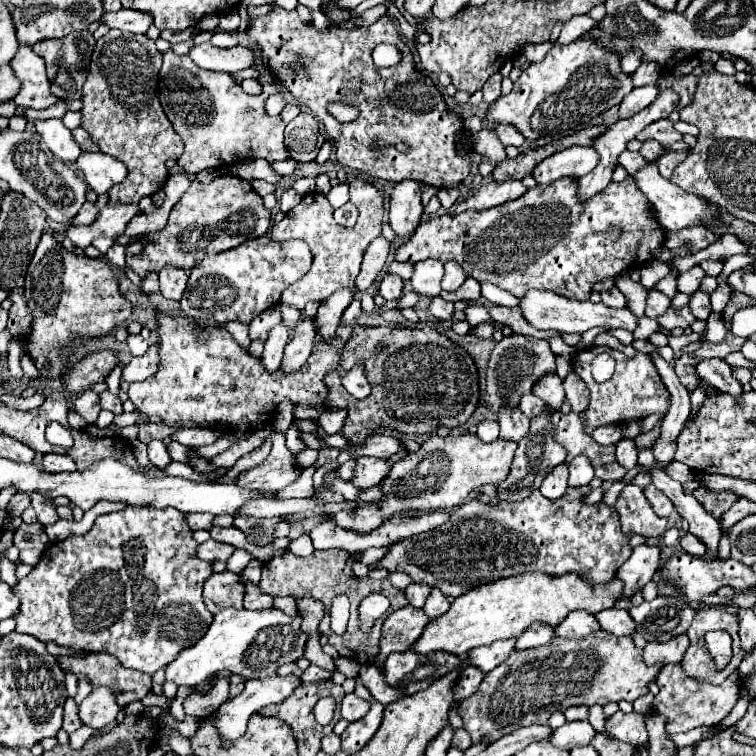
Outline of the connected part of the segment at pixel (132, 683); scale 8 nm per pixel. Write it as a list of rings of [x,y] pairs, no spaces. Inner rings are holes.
[[[85,654],[85,656],[59,656],[57,658],[63,672],[85,674],[93,688],[109,686],[117,694],[121,706],[141,700],[151,690],[151,676],[139,670],[125,668],[121,662],[115,662],[111,654]]]

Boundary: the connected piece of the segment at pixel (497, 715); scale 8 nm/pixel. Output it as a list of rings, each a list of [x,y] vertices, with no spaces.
[[[599,630],[587,638],[581,640],[567,640],[567,638],[555,638],[547,646],[529,648],[529,650],[517,650],[507,658],[507,662],[499,664],[495,670],[491,670],[477,692],[465,700],[459,702],[459,716],[463,718],[463,728],[469,732],[471,740],[477,742],[495,742],[511,732],[515,732],[521,726],[531,724],[549,724],[549,716],[555,710],[567,710],[569,706],[593,706],[593,704],[607,704],[607,702],[619,702],[627,700],[633,702],[639,696],[647,694],[647,684],[655,680],[659,674],[659,666],[647,666],[641,658],[641,650],[633,644],[631,636],[613,636],[611,632]]]

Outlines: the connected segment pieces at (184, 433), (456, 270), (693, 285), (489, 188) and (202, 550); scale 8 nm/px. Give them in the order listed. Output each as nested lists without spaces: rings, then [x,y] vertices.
[[[183,428],[173,433],[170,438],[185,446],[204,446],[214,443],[219,434],[208,428]]]
[[[447,262],[441,288],[443,290],[457,290],[465,282],[465,278],[467,278],[467,274],[463,272],[463,268],[457,262]]]
[[[693,266],[689,272],[685,272],[677,278],[677,290],[685,292],[685,294],[693,294],[695,290],[699,290],[699,284],[703,278],[705,278],[705,272],[701,270],[701,266]]]
[[[509,180],[509,182],[487,182],[481,186],[473,196],[467,200],[455,204],[455,212],[465,212],[465,210],[487,210],[499,204],[505,204],[509,200],[515,200],[525,194],[525,186],[519,180]]]
[[[207,540],[197,546],[197,558],[205,560],[205,562],[213,562],[213,560],[225,562],[233,550],[235,550],[233,546],[227,546],[227,544],[215,542],[215,540]]]

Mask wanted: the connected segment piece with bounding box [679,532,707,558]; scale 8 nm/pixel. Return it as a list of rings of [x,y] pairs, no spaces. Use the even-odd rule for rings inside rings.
[[[685,534],[683,538],[681,538],[681,548],[687,552],[687,554],[691,554],[691,556],[697,556],[697,558],[703,558],[705,554],[707,554],[707,548],[703,546],[703,542],[699,540],[699,538],[695,538],[693,534]]]

